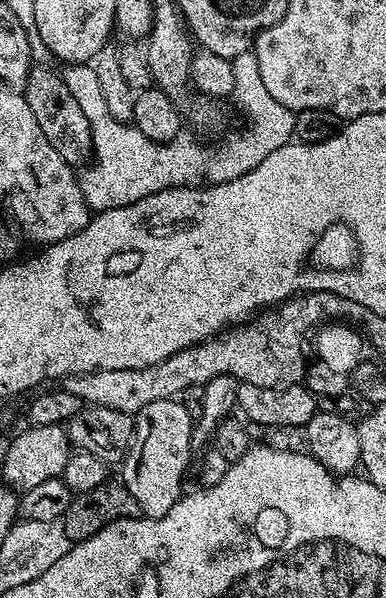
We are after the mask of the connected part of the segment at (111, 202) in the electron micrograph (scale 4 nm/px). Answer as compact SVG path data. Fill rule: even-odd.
M254 52L242 53L233 58L236 71L236 87L232 101L242 108L246 116L246 133L234 133L227 141L222 141L213 149L210 145L201 145L194 137L179 135L170 141L148 139L133 124L117 121L104 103L100 91L100 79L90 63L70 63L61 70L68 91L80 103L92 131L94 151L92 160L81 170L80 184L82 198L91 210L115 209L128 203L136 203L156 191L180 189L183 187L201 187L219 185L240 175L248 175L256 163L268 159L276 147L291 144L294 137L295 110L284 107L272 99L264 79L260 79L260 63L256 63Z

